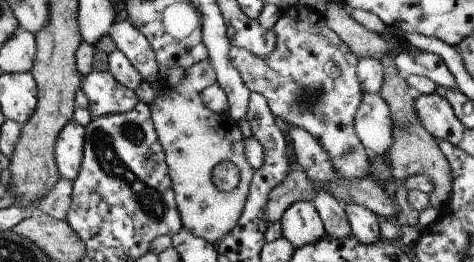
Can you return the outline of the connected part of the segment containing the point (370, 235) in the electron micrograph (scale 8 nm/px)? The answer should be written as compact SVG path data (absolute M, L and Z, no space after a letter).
M347 203L343 208L352 234L359 242L369 245L379 240L379 216L356 203Z

